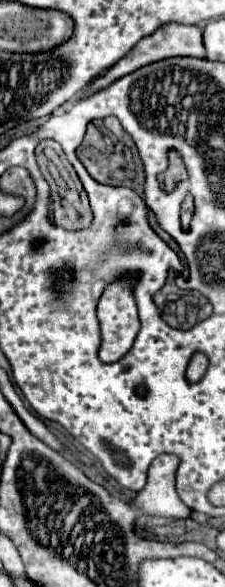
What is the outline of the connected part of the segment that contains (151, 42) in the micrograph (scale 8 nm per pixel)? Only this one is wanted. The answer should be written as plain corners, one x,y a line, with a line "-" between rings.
165,25
165,27
161,27
157,33
141,39
117,65
113,65
113,69
107,71
107,75
93,81
91,91
103,89
105,85
111,85
119,77
123,77
143,65
155,63
159,59
169,59
169,57
205,57
205,47
203,47
203,37
199,35
199,27
195,27
195,25

